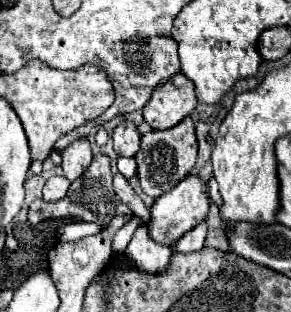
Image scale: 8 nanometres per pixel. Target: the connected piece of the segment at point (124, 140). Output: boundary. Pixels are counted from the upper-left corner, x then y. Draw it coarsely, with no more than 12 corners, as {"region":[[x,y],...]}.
{"region":[[130,121],[114,129],[112,141],[118,157],[134,157],[140,133]]}

